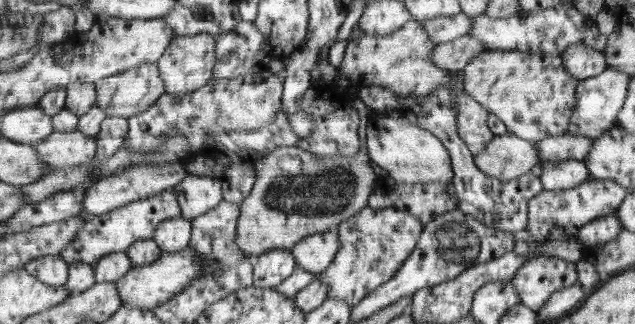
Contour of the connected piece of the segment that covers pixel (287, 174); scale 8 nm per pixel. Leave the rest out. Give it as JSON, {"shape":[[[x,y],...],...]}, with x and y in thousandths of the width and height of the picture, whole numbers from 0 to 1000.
{"shape":[[[463,448],[436,460],[425,481],[403,497],[398,506],[403,565],[394,605],[380,627],[380,679],[373,716],[378,765],[398,799],[428,772],[458,775],[477,735],[531,707],[537,685],[580,639],[587,580],[597,556],[583,512],[580,481],[581,463],[570,457],[564,488],[535,475],[504,491],[493,469],[479,469],[472,448]]]}

